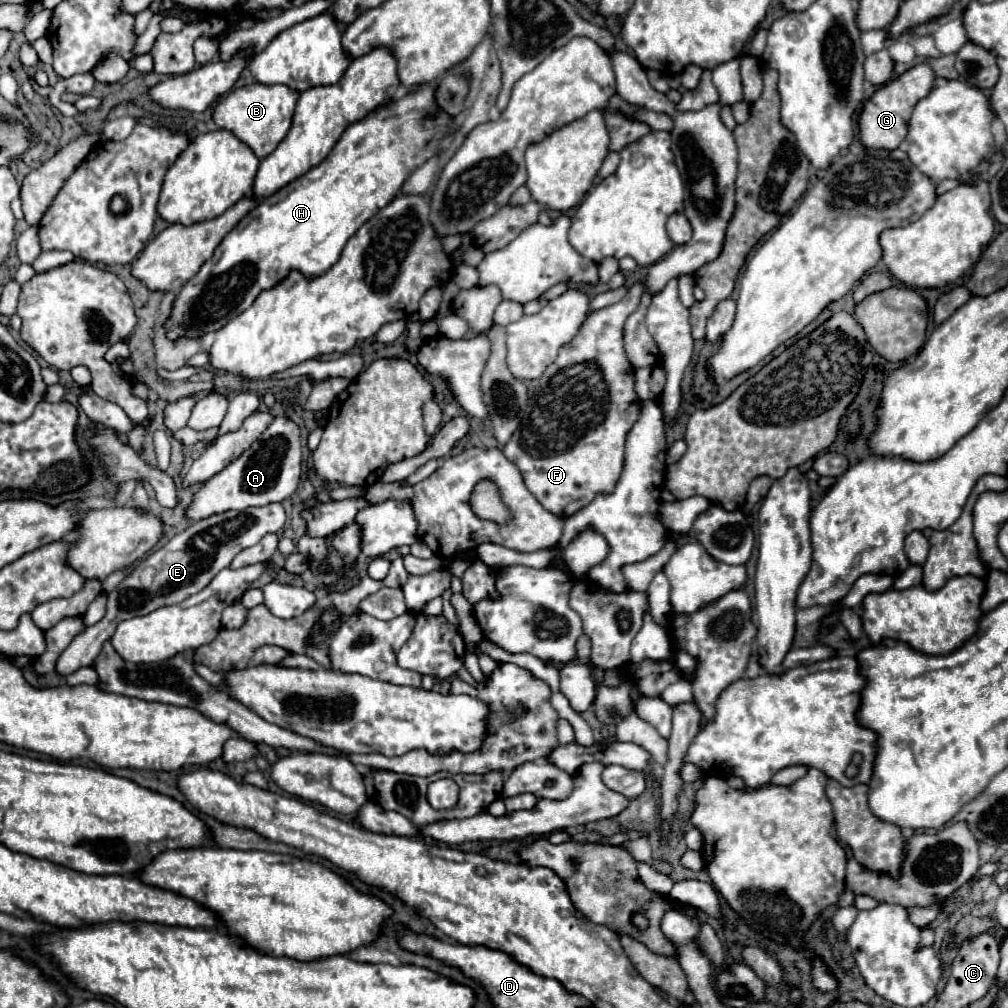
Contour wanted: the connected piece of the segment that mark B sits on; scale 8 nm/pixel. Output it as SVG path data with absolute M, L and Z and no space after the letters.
M252 83L246 87L238 87L230 91L226 97L222 97L212 109L212 119L218 129L226 129L234 133L242 143L246 143L254 151L258 159L264 159L286 137L292 123L298 95L300 95L298 91L292 91L284 85L268 87L262 83Z

